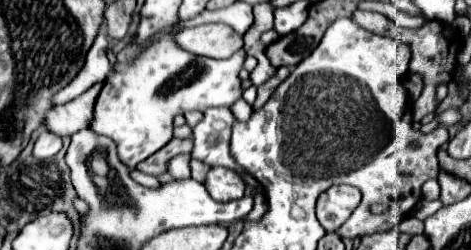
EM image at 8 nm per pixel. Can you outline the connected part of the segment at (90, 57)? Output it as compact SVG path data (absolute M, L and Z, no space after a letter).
M102 25L94 45L90 47L90 51L86 55L86 65L80 69L80 73L64 89L60 89L60 91L56 91L52 95L52 99L50 99L52 105L68 103L68 101L76 99L78 95L82 95L86 89L90 89L94 83L106 79L106 75L112 69L110 61L106 57L106 45L108 45L108 41L106 41L106 27Z

